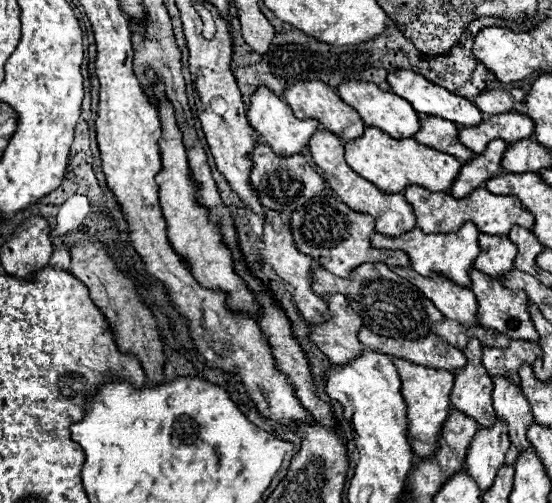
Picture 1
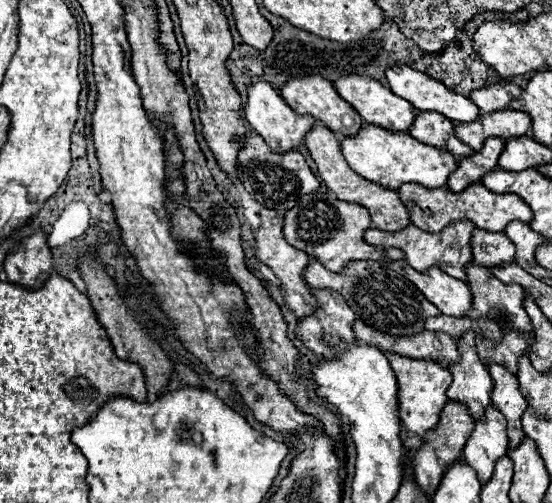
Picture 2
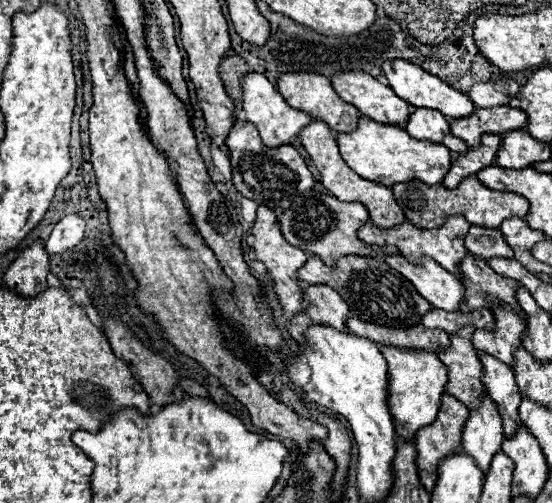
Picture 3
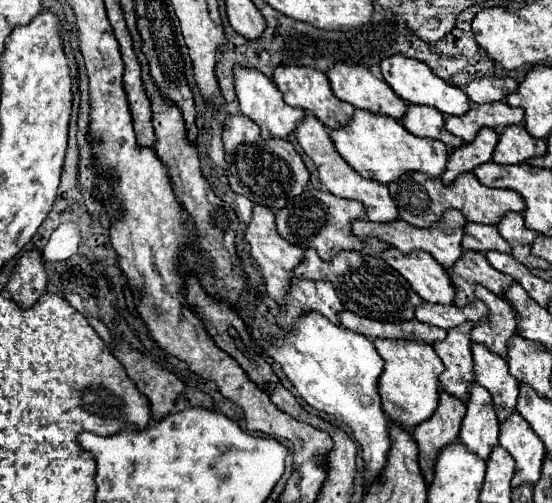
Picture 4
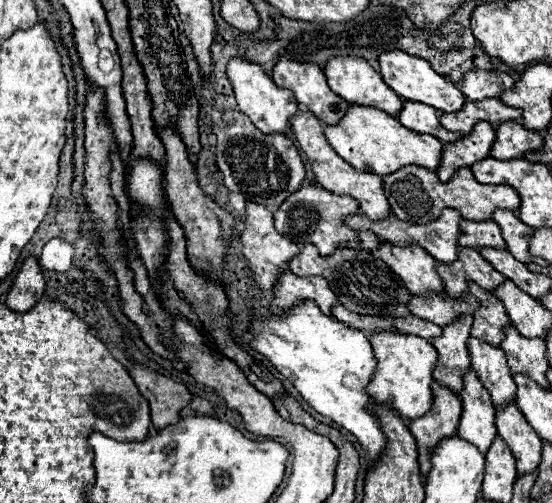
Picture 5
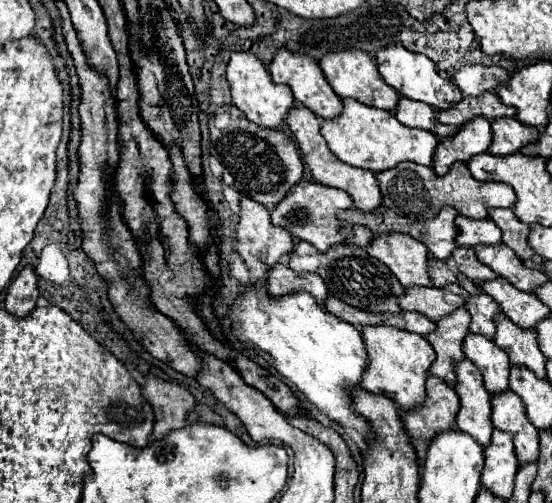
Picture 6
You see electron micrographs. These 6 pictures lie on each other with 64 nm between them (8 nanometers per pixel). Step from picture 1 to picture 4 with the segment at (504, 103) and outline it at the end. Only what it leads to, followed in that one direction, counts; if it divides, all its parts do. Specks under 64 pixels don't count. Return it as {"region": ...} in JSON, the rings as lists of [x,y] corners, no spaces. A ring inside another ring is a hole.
{"region":[[[482,76],[474,78],[466,86],[466,96],[474,104],[488,104],[488,102],[506,102],[508,90],[502,78],[496,76]]]}

